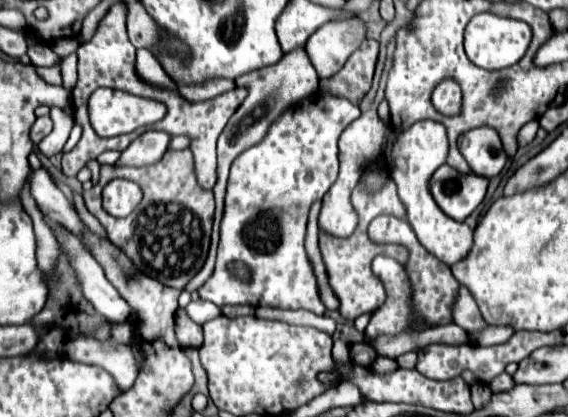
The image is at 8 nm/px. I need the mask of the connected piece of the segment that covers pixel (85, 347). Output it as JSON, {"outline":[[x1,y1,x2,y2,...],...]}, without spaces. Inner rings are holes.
{"outline":[[77,337,73,341,65,343,63,357,69,357,69,361,81,361,81,363,93,363,97,367,103,367,109,371,117,385,127,391,133,381,137,379,137,363,133,359,133,353,129,345,121,343,99,343,95,339]]}

